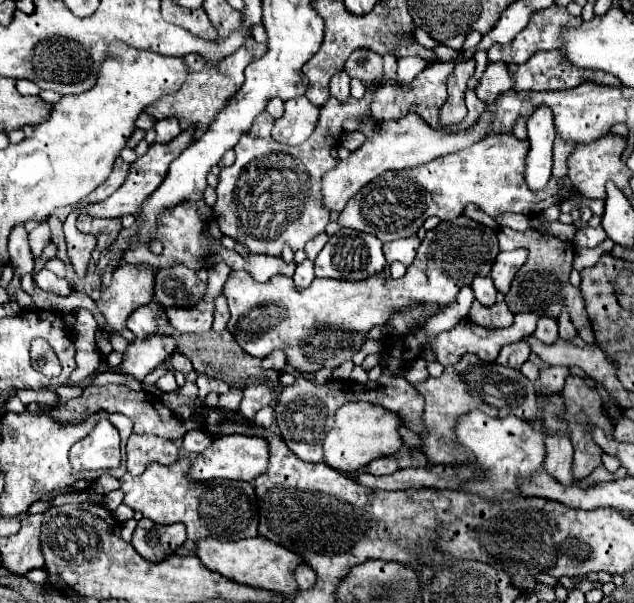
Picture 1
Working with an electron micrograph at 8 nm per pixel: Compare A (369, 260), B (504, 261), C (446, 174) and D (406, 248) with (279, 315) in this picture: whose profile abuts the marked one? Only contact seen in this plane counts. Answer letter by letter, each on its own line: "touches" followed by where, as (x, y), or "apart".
A: touches (352, 280)
B: touches (493, 262)
C: touches (451, 219)
D: touches (416, 254)

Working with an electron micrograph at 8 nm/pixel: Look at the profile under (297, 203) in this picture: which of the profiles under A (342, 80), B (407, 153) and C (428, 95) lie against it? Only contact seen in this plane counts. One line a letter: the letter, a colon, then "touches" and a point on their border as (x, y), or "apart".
A: touches (339, 101)
B: touches (321, 187)
C: touches (370, 102)

